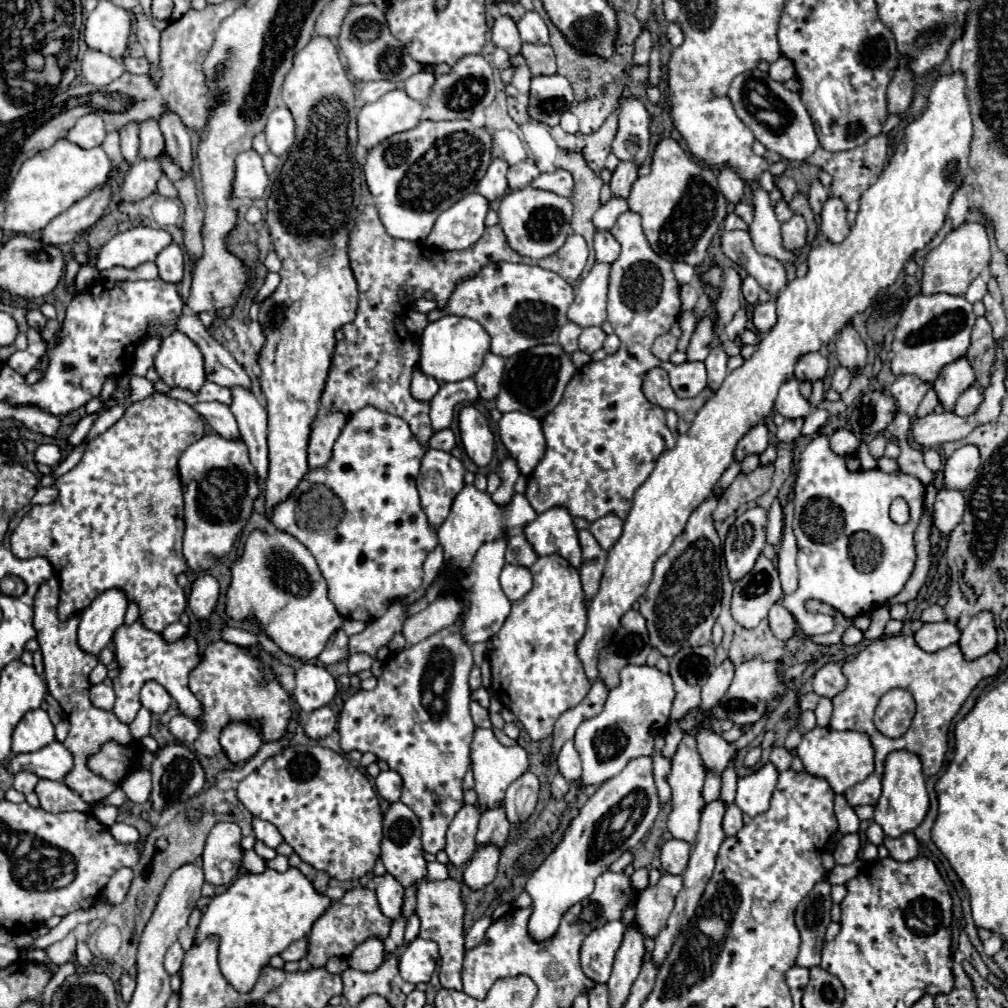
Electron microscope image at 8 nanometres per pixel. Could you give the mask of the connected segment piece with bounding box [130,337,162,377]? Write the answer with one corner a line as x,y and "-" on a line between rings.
150,337
150,339
146,339
146,341
138,347
138,351
136,351
136,355
134,355
132,369
130,369
132,375
138,375
138,377
144,377
144,375
146,375
148,367
152,367
152,361
154,361
158,349
160,349
160,343
162,343
160,337

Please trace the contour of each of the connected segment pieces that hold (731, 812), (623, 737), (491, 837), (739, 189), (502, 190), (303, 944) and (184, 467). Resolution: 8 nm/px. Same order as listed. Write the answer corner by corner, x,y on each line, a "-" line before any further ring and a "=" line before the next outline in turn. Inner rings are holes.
730,803
726,807
726,815
724,815
724,823
722,825
724,825
726,837
736,835
742,829
742,811
740,811
740,807
736,803
=
626,665
620,673
620,685
610,689
600,715
584,721
574,737
582,759
580,785
602,785
618,775
632,757
652,755
654,737
670,721
674,685
668,673
650,665
=
500,803
494,809
484,809
480,817
480,827
476,833
476,843
494,843
502,847
506,843
506,835
510,831
510,823
506,817
506,807
=
724,165
718,169
718,185
730,203
738,203
744,195
744,181
736,175
732,167
=
494,159
486,171
486,175
482,177
480,185
478,185
478,193
482,197
486,197
488,201
500,199
506,195
508,191
508,181
506,181
506,169
508,163
502,159
=
302,937
302,939
290,943
290,945
280,953
280,957
282,957
284,961
300,961
300,959
306,955
306,949
308,949
308,939
=
204,435
180,455
178,477
186,503
184,557
192,571
208,571
218,557
232,549
236,535
252,515
252,501
260,493
248,461
248,447
240,439
226,441
220,435

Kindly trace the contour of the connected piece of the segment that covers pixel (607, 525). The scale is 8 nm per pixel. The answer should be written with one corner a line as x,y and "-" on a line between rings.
608,513
608,515
596,519
590,525
590,533
596,537
596,541
600,543
600,547
608,551
618,541
618,537
622,535
622,523
624,521
618,515

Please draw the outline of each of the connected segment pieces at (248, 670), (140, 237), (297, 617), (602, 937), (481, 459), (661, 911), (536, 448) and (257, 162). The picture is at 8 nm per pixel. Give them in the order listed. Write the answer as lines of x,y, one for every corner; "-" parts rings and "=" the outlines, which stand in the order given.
214,641
202,653
200,663
190,673
190,691
202,705
200,735
194,741
194,749
200,755
216,757
218,739
230,723
250,723
260,729
262,741
278,741
292,717
290,695
282,689
278,675
272,669
264,669
258,655
252,655
248,647
240,647
226,641
=
134,227
124,233
114,235
100,251
98,255
98,271
110,269
110,267
126,267
134,269
140,263
156,261
158,253
172,243
170,233
164,229
152,229
152,227
=
250,531
244,553
230,567
226,615
234,621
256,623
282,653
308,663
318,659
330,635
344,623
326,597
326,581
310,551
290,533
=
608,921
604,927
594,929
580,949
580,963
582,971
588,979
596,983
606,983
612,971
614,955
622,943
624,935
622,921
=
468,405
468,407
462,407
458,419
460,419
462,445
468,453
468,457
476,465
486,467
494,453
494,435
488,427
486,417
476,407
=
664,873
654,887
646,887
638,895
636,903
636,925
644,937
656,937
664,927
664,921
674,909
674,899
682,889
682,875
=
510,411
498,421
498,431
508,453
516,459
520,473
531,475
546,449
540,421
532,415
=
250,149
236,157
236,179
234,179
234,199
260,199
268,185
268,175
262,167
262,157

